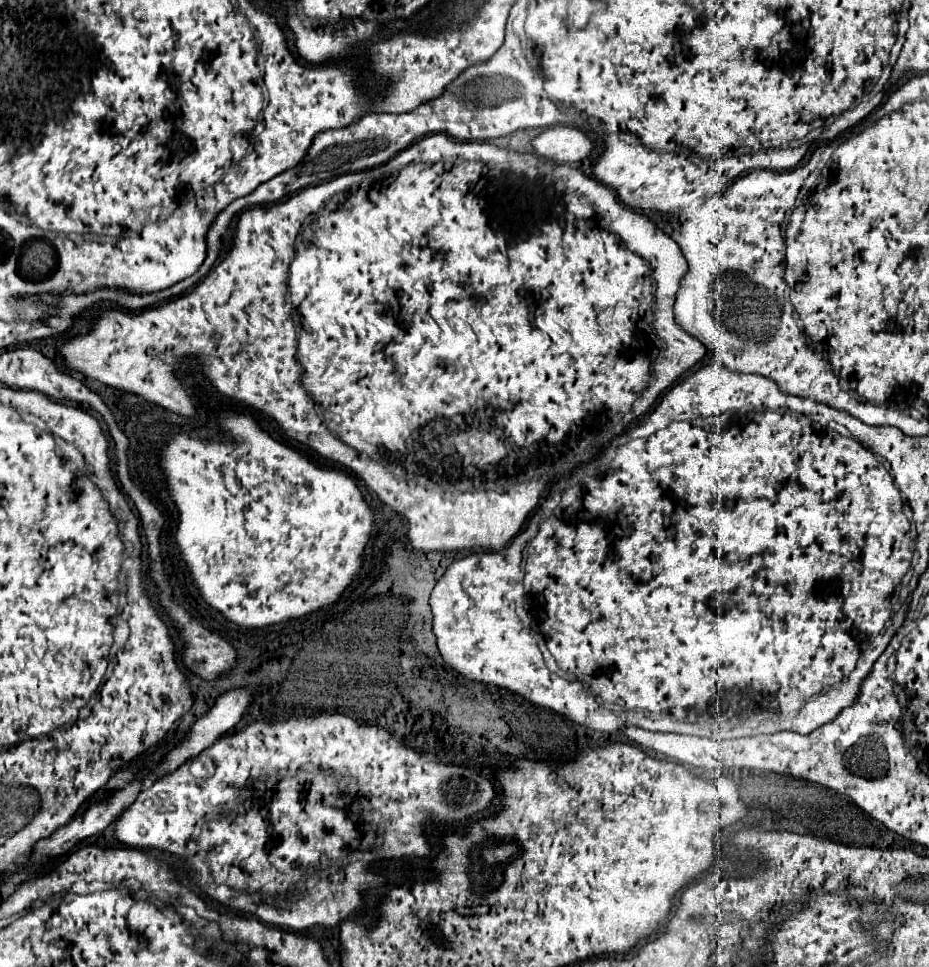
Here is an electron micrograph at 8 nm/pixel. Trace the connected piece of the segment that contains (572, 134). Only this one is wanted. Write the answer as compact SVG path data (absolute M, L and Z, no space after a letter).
M556 125L556 127L542 131L532 141L532 145L534 145L536 155L548 157L556 163L582 161L594 149L594 143L586 133L574 127L566 127L566 125Z

